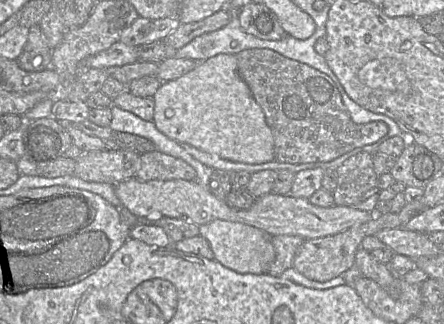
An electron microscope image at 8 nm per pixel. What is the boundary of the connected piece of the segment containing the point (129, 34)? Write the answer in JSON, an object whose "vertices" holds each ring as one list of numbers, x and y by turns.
{"vertices":[[138,17,124,32,120,41,126,45,138,47,163,40,175,31,180,24,178,17,160,19]]}

